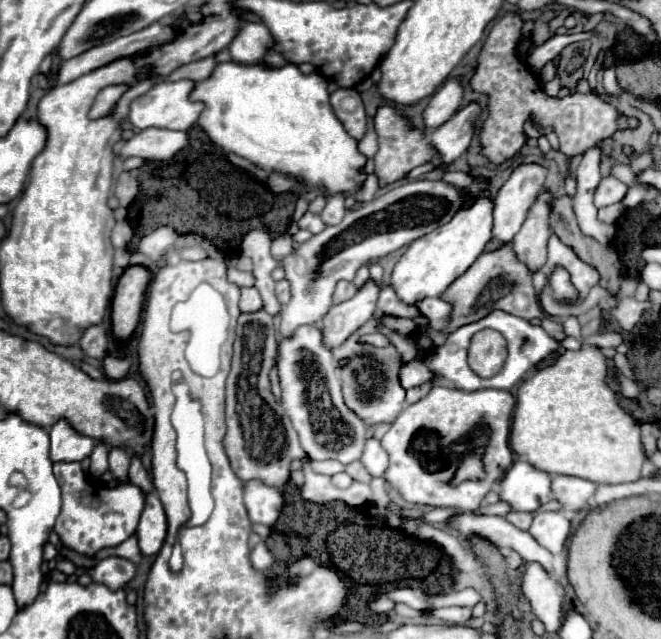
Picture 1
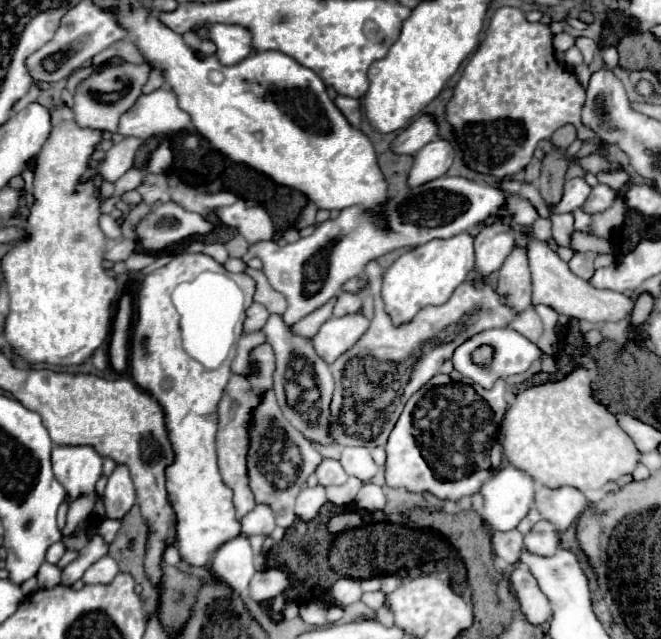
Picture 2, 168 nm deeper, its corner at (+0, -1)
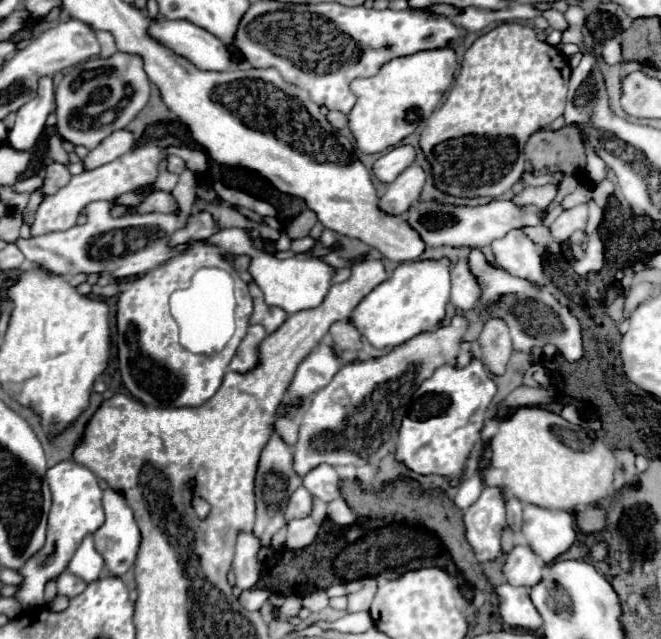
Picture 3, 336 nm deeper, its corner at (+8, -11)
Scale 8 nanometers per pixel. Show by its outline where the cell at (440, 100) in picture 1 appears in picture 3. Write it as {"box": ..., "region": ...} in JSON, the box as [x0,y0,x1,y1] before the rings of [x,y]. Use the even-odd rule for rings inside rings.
{"box":[373,146,415,184],"region":[[[397,146],[383,154],[375,164],[373,164],[373,174],[379,182],[391,184],[405,168],[409,168],[415,160],[415,148],[411,146]]]}

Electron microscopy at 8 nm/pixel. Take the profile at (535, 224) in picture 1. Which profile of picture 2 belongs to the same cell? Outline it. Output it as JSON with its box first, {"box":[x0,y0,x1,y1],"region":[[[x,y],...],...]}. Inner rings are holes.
{"box":[497,246,531,312],"region":[[[515,246],[513,252],[503,262],[503,266],[499,270],[497,292],[501,296],[505,296],[503,302],[513,306],[517,312],[523,312],[525,308],[529,308],[529,304],[531,304],[531,268],[527,266],[527,248],[525,246]]]}

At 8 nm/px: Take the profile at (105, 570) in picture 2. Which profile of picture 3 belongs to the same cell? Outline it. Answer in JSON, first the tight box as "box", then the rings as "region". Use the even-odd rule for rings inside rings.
{"box":[57,572,85,598],"region":[[[63,572],[61,576],[59,576],[59,580],[57,580],[57,592],[61,594],[61,596],[67,596],[67,598],[75,598],[75,596],[79,596],[83,590],[85,590],[85,582],[81,580],[81,578],[77,578],[77,576],[73,576],[71,572]]]}

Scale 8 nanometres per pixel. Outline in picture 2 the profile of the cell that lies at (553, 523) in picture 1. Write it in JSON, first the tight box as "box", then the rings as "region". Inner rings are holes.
{"box":[525,520,559,556],"region":[[[539,520],[525,536],[525,548],[541,556],[551,556],[559,548],[559,532],[551,526],[551,522]]]}

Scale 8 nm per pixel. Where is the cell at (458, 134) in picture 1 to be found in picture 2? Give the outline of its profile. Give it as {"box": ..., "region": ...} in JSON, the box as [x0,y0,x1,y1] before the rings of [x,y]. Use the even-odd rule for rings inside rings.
{"box":[409,138,455,186],"region":[[[437,138],[435,142],[425,144],[415,154],[415,164],[409,174],[409,186],[419,186],[429,180],[445,176],[449,166],[453,164],[453,158],[455,158],[455,150],[451,148],[449,140]]]}

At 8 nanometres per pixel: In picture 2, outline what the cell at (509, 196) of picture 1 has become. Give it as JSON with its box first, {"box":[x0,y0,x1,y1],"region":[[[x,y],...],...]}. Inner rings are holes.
{"box":[475,222,515,278],"region":[[[491,222],[475,236],[475,268],[479,278],[501,268],[503,260],[515,246],[515,230],[505,222]]]}

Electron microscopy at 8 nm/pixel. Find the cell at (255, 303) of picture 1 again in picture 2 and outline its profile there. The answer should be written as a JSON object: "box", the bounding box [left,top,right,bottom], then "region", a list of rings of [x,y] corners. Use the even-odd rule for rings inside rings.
{"box":[245,302,269,332],"region":[[[253,302],[249,308],[247,308],[247,318],[245,318],[245,332],[253,332],[253,330],[261,330],[265,326],[269,318],[269,310],[259,304],[259,302]]]}

